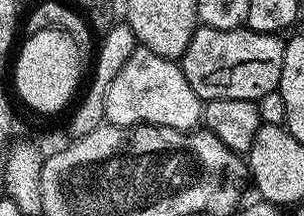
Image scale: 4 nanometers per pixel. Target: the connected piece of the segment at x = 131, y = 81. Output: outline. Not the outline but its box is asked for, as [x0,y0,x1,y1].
[104,45,204,132]

